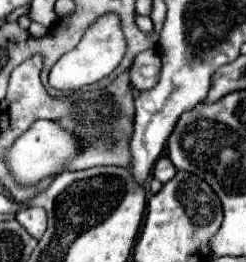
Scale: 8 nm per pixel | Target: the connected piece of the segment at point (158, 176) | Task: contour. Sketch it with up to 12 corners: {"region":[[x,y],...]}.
{"region":[[167,156],[153,166],[153,178],[169,182],[175,176],[175,166]]}

